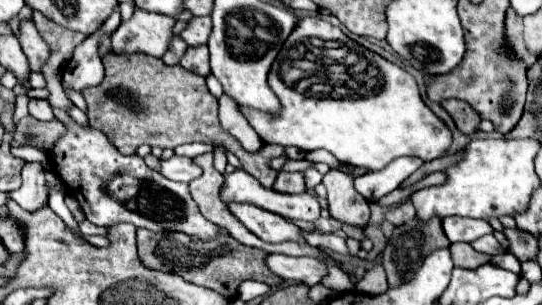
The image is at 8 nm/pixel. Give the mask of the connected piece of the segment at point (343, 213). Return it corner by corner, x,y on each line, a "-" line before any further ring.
331,169
323,177
327,187
329,215
339,223
365,229
369,223
369,203
353,189
353,177
339,169

